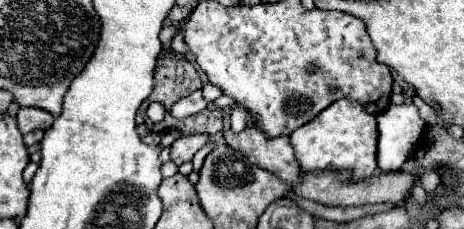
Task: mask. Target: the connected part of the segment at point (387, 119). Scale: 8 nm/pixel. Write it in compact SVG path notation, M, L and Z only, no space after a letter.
M415 104L389 106L377 114L379 122L379 170L399 170L413 156L417 138L423 132L425 122L421 120Z

